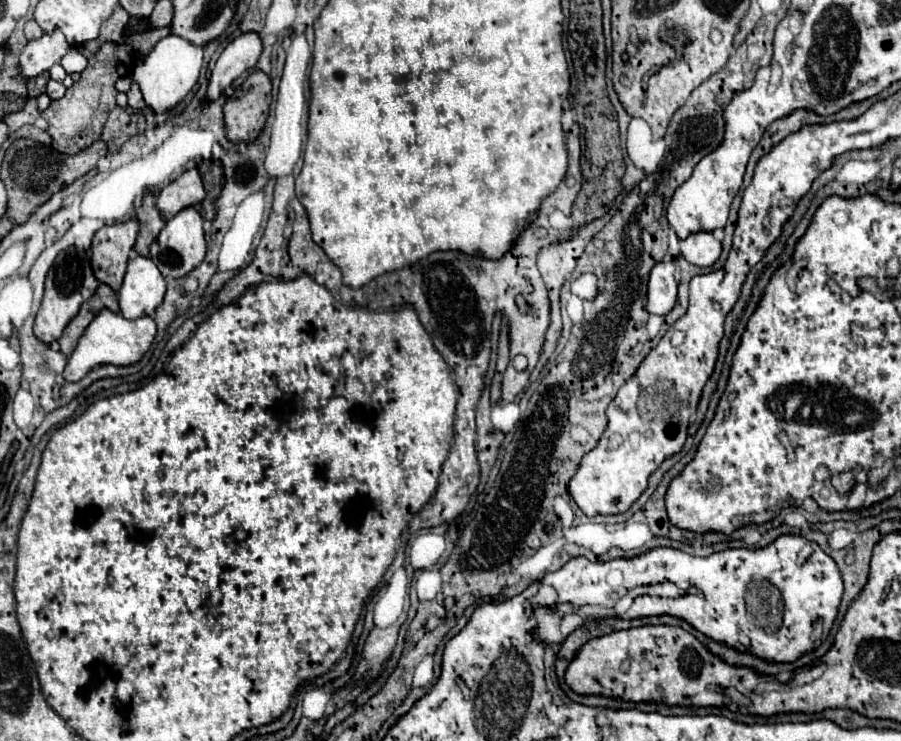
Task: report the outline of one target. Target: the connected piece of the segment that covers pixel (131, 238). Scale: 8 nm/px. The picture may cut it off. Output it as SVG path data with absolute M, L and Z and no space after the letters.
M130 219L102 227L92 241L92 269L100 283L110 285L114 291L120 289L128 255L138 235L138 221Z

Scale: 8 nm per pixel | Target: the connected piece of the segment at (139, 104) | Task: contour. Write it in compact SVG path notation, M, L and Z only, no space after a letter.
M132 85L126 95L128 95L128 105L130 107L134 107L134 109L144 109L146 107L144 97L142 97L142 91L138 89L138 85Z

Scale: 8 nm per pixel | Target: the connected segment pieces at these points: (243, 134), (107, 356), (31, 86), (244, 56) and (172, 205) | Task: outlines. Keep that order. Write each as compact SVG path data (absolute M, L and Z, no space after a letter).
M256 69L224 105L226 135L232 143L252 143L262 131L270 107L270 77Z
M102 309L98 317L86 327L86 333L82 333L74 353L68 357L68 363L64 367L66 381L80 381L90 369L98 365L132 365L142 359L142 355L148 351L150 343L156 335L156 323L152 317L140 317L140 319L124 319L120 313L110 313L110 309Z
M42 73L38 77L32 77L26 81L26 87L28 87L28 95L30 97L38 97L42 93L46 93L46 83L50 79L50 73Z
M246 33L234 39L218 57L216 67L212 69L204 103L216 101L222 91L246 69L252 69L258 63L262 53L262 41L256 33Z
M188 169L178 179L168 183L166 187L162 187L162 191L158 193L156 205L160 209L162 219L168 221L184 207L202 203L204 195L206 193L204 193L204 185L202 185L198 169Z

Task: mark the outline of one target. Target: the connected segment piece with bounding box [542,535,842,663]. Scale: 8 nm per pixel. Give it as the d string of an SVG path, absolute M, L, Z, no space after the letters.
M780 535L760 549L726 549L708 557L692 557L672 547L656 547L632 559L600 563L592 563L586 557L572 557L564 567L548 573L542 581L556 589L560 603L598 603L604 607L616 605L616 601L636 585L672 581L684 591L694 585L698 587L696 593L684 593L676 599L640 595L632 601L628 617L636 619L662 613L684 617L692 627L714 641L780 663L796 661L814 647L812 631L816 621L822 619L822 629L830 629L842 598L842 575L834 559L826 555L818 543L800 535Z

